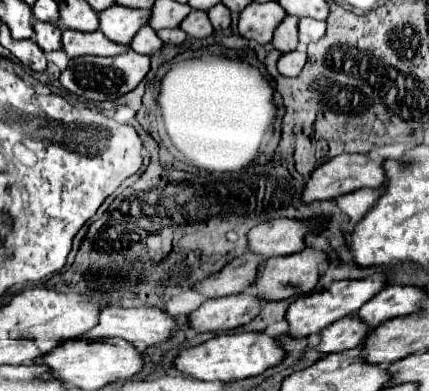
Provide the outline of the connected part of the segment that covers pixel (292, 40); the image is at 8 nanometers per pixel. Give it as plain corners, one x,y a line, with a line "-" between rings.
286,16
282,20
282,24
276,28
276,34
274,34
272,44
282,54
292,52
298,46
298,22
300,22
298,16

